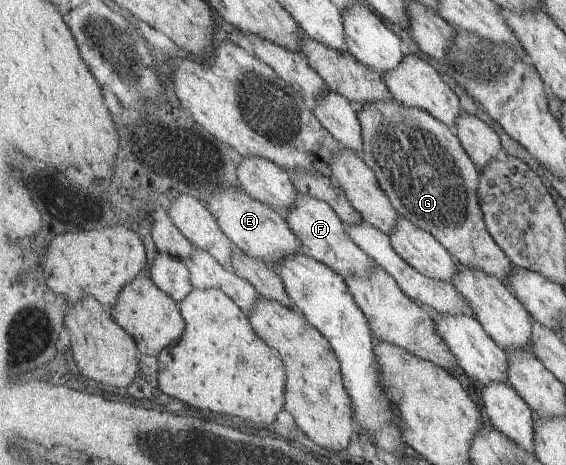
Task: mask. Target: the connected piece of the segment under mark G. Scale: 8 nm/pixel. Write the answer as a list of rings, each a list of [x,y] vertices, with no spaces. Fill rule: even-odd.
[[[398,100],[366,103],[356,107],[363,130],[364,160],[378,177],[380,186],[392,201],[400,215],[411,220],[416,226],[431,232],[454,256],[473,269],[496,275],[510,285],[513,266],[509,256],[495,241],[488,230],[485,214],[479,197],[480,168],[471,159],[455,130],[434,118],[427,110],[407,107]]]

